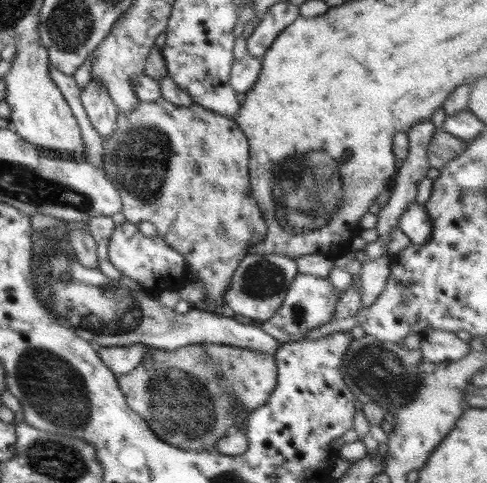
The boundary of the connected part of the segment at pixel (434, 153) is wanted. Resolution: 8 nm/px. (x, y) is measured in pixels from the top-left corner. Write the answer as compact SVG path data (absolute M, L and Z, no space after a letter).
M436 130L427 151L430 166L437 169L445 166L450 160L459 156L467 148L468 143L447 132Z

